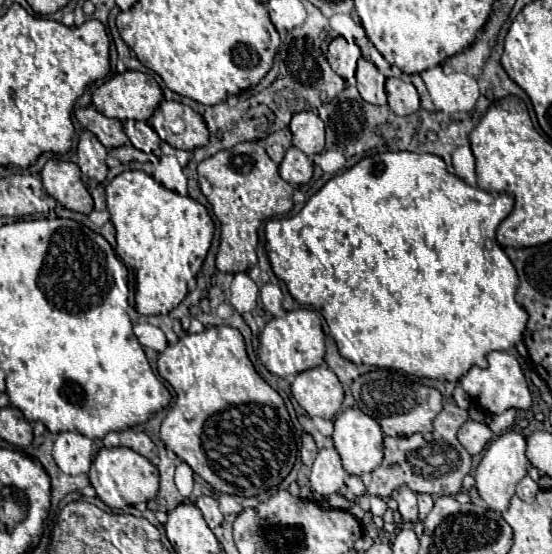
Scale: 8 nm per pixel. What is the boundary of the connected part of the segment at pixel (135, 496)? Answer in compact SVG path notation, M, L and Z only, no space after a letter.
M122 446L98 450L88 476L90 476L90 482L92 482L98 498L110 508L124 508L124 506L134 506L140 502L154 500L158 494L158 484L160 484L158 468L154 464L150 464L138 452L134 452L130 448L122 448Z

